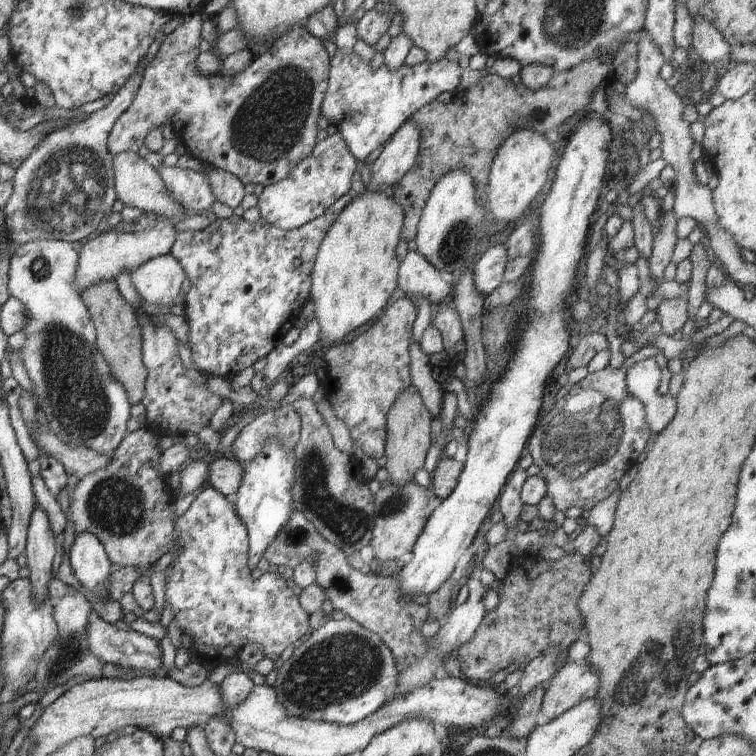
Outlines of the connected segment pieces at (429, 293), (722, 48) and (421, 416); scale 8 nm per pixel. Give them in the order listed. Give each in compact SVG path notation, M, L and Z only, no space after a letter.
M416 250L408 252L406 258L399 263L398 287L406 293L408 298L416 300L416 296L426 298L433 307L436 307L444 300L450 300L453 287L452 282L445 275L433 268Z
M694 16L693 21L692 44L700 62L714 64L722 72L733 62L730 58L730 44L706 18Z
M411 386L402 390L394 400L394 406L388 412L386 424L386 472L390 482L396 486L404 486L414 481L414 474L422 470L427 452L432 444L431 422L433 417L426 410L419 394Z

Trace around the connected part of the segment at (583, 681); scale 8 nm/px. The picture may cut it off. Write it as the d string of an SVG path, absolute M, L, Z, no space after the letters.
M568 662L551 681L541 705L541 712L550 721L580 702L595 698L600 685L596 668L587 662Z

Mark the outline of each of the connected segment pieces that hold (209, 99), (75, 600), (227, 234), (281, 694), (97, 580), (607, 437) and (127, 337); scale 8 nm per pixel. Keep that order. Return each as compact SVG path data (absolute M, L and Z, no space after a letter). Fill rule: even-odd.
M203 14L182 16L178 28L163 38L160 51L143 72L143 82L138 88L132 104L124 112L108 136L108 151L116 157L122 152L137 151L145 145L145 137L150 130L171 125L177 131L186 151L202 164L223 169L236 176L245 186L262 184L264 187L282 181L294 166L298 166L306 156L310 156L318 140L318 120L322 118L322 102L328 90L330 57L324 42L316 39L302 26L290 28L278 42L268 50L254 55L250 66L234 76L202 76L196 68L196 58L200 50Z
M71 587L71 590L63 598L57 598L53 600L54 622L58 626L56 640L54 644L44 652L42 660L38 662L38 667L34 672L34 679L36 680L36 688L34 692L40 692L42 696L46 692L52 691L57 686L62 686L71 678L77 676L89 676L90 679L97 680L103 679L103 670L100 670L102 666L106 664L102 662L100 664L100 658L96 658L90 648L88 648L88 640L86 640L86 624L88 624L88 616L90 612L94 612L92 603L88 598Z
M350 192L345 196L342 196L342 198L338 198L338 201L334 202L334 204L326 210L325 214L314 219L313 222L304 224L302 227L290 231L281 230L266 222L262 217L258 222L250 224L250 222L246 222L244 218L232 215L230 218L218 219L216 222L211 222L210 226L204 228L204 230L196 230L196 232L177 232L176 242L174 242L170 254L178 260L178 264L182 266L188 280L192 283L190 292L186 294L186 302L184 304L186 313L184 318L187 321L189 328L190 342L188 342L188 346L192 350L192 359L196 370L208 378L221 377L229 382L232 381L234 377L238 376L244 369L254 366L258 360L268 356L268 354L272 350L275 350L280 344L287 342L288 332L298 324L301 311L307 304L307 300L310 299L310 286L318 248L320 247L322 240L326 237L326 232L330 230L332 224L334 224L334 222L338 220L340 214L342 214L342 210L344 210L344 208L346 208L346 206L353 200L353 195L353 192ZM296 259L301 261L298 268L295 268L294 266L294 261Z
M349 617L330 620L319 630L305 636L286 660L278 664L278 678L273 685L278 704L296 718L312 722L330 722L330 724L350 725L377 712L396 695L399 672L388 646L370 630L354 622Z
M88 532L76 534L74 544L70 548L70 566L74 577L82 584L84 590L93 593L99 600L110 599L106 592L106 584L108 576L118 566L108 559L104 546L96 536Z
M643 347L636 354L626 358L620 368L608 366L600 372L588 374L581 383L571 386L570 392L558 400L547 414L542 414L541 422L534 426L527 443L528 452L534 460L533 464L538 466L540 475L546 480L547 496L553 500L556 511L565 512L574 506L584 509L585 512L591 511L599 502L606 500L619 489L622 477L637 464L638 457L646 448L652 432L646 422L644 406L626 388L626 372L632 364L646 358L656 360L662 372L658 394L666 396L669 381L673 376L668 369L668 360L657 347Z
M115 280L98 282L86 288L82 293L82 300L96 328L96 347L112 368L112 376L118 378L118 382L126 390L130 405L138 405L144 398L148 374L142 362L142 330L133 308L120 295Z

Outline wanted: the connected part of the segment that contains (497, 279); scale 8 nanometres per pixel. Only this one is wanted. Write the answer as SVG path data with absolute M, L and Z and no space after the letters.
M505 245L485 247L474 261L474 286L487 296L504 282L503 273L508 262L508 250Z

